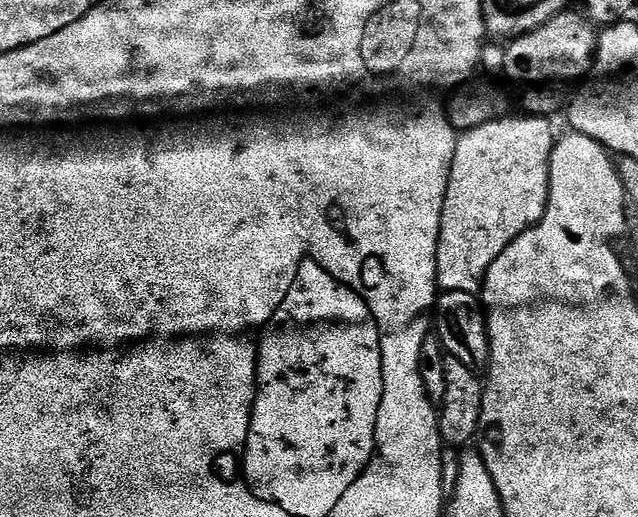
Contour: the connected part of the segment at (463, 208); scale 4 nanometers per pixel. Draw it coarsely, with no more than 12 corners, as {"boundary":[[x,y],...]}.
{"boundary":[[547,116],[456,138],[436,284],[479,294],[548,210]]}

